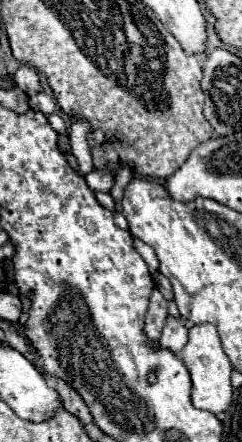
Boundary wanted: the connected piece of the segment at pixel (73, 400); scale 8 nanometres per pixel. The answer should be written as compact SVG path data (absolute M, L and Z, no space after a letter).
M57 380L55 386L57 394L61 396L61 402L63 402L63 408L67 408L67 412L71 412L73 416L79 418L79 422L83 426L87 426L91 422L91 414L87 410L87 406L83 404L83 400L79 400L79 394L77 392L71 392L71 388L67 388L67 384L63 384L63 380Z

